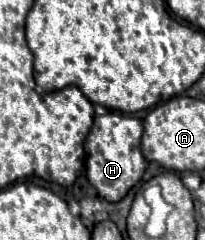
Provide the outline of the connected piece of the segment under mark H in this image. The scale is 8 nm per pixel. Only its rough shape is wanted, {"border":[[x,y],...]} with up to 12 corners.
{"border":[[94,118],[86,176],[108,202],[140,182],[142,120]]}

